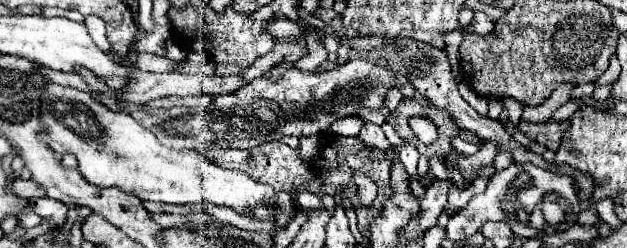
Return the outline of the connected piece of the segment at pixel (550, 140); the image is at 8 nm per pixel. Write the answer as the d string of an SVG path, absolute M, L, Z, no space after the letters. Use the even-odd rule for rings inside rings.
M569 120L565 122L543 122L543 124L527 124L527 122L519 122L519 130L525 132L527 136L531 136L535 142L545 144L549 150L559 150L561 144L561 136L567 130Z

